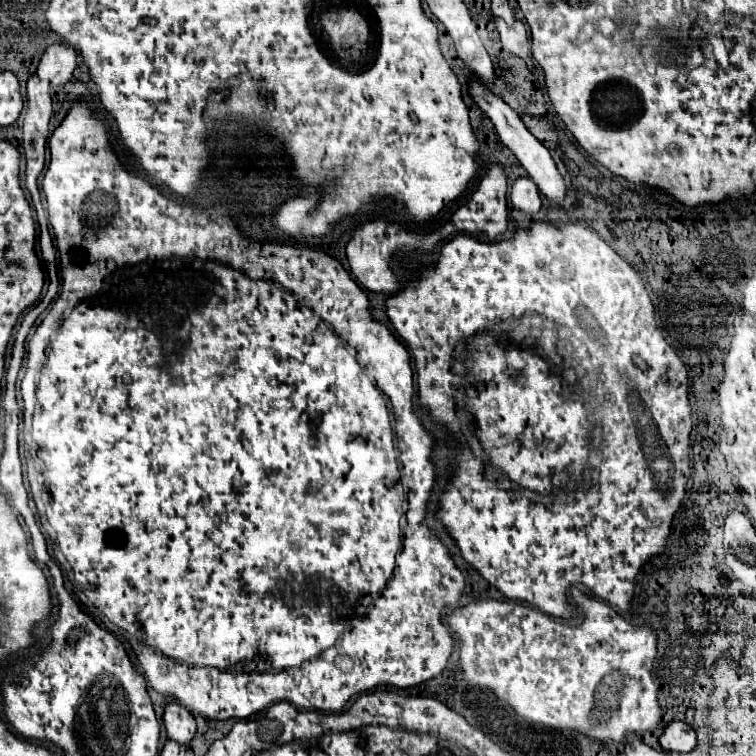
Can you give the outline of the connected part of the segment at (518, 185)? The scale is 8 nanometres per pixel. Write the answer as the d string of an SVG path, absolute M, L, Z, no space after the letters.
M523 176L523 178L517 178L513 188L511 188L511 202L515 208L527 212L527 214L535 214L539 212L541 208L541 194L539 194L539 188L537 184Z

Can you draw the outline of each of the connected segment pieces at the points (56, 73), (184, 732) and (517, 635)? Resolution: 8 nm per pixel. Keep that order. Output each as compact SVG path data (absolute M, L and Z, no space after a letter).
M51 44L41 56L37 76L41 76L41 80L49 80L51 90L57 92L59 88L63 88L63 84L71 80L75 66L77 66L75 48L67 44Z
M169 704L163 714L167 736L181 744L189 744L195 734L195 718L181 704Z
M571 588L573 600L583 612L581 624L563 624L541 610L531 610L519 602L478 600L457 608L447 616L451 630L461 638L463 680L471 686L491 690L505 700L523 720L545 724L553 730L579 730L581 734L607 742L623 742L633 732L653 732L662 719L658 704L659 686L653 682L653 660L657 654L657 636L649 626L631 626L603 600L589 600L577 588Z

